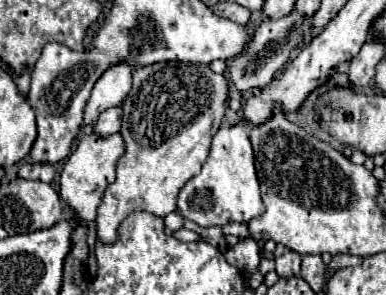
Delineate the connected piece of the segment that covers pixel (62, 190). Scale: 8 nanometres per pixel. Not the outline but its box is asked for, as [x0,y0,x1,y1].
[59,132,125,278]

